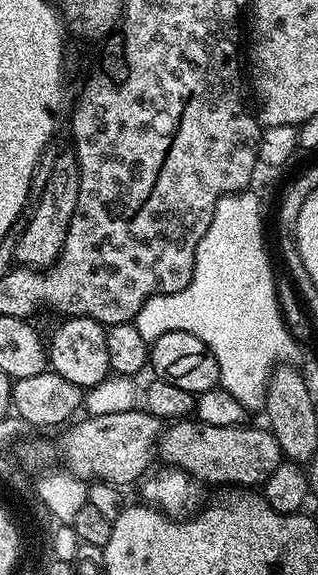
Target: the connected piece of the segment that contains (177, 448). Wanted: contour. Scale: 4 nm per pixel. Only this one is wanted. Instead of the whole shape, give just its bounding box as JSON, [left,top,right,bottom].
[156,418,283,486]

